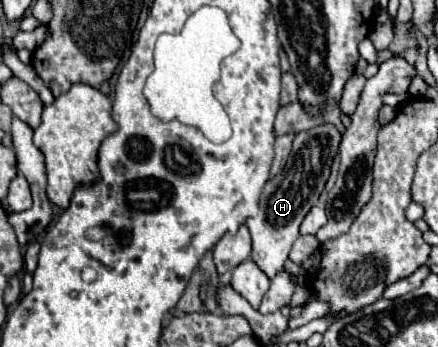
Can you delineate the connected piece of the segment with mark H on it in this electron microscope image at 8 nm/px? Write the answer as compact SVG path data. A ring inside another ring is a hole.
M324 123L308 131L300 131L294 139L292 153L286 161L282 177L272 177L270 187L264 187L260 213L246 221L252 235L252 259L272 279L280 267L284 267L288 253L298 239L298 227L306 213L318 203L318 197L330 177L330 167L340 147L340 131L336 125Z

